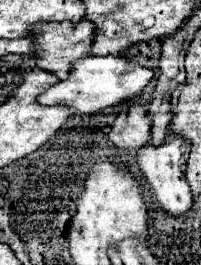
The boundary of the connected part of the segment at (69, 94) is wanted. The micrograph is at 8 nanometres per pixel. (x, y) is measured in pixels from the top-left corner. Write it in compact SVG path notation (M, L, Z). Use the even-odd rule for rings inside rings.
M92 55L92 57L84 57L82 61L76 61L74 69L70 71L70 77L66 81L56 83L46 93L42 93L38 101L42 105L74 107L80 115L94 115L100 109L138 97L152 77L154 77L154 69L142 67L124 55L104 55L104 57Z

